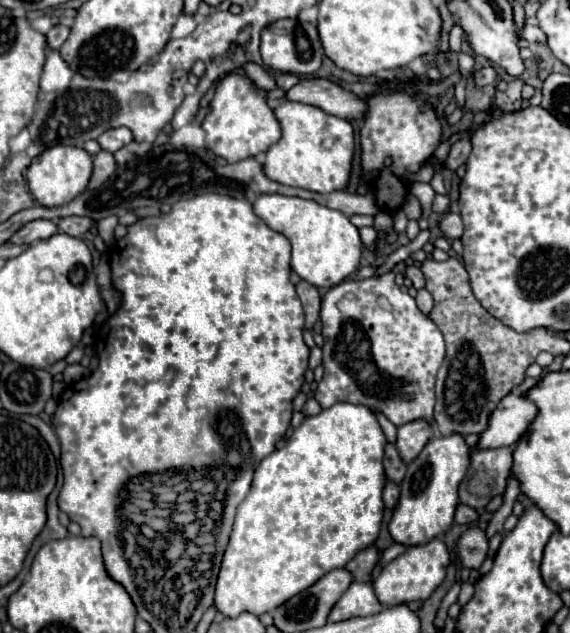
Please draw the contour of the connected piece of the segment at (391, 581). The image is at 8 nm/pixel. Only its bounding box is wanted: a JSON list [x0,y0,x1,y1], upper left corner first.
[374,539,450,605]

